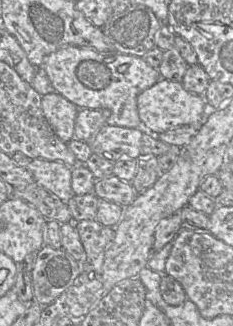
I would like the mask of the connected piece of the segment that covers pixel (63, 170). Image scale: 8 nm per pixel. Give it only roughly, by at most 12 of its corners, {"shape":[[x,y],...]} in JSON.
{"shape":[[35,158],[27,168],[38,185],[67,203],[72,169]]}

